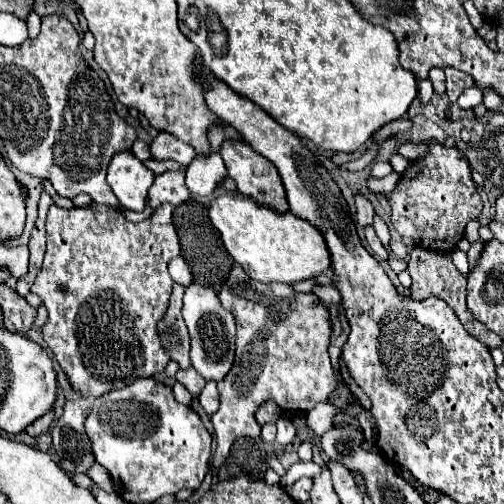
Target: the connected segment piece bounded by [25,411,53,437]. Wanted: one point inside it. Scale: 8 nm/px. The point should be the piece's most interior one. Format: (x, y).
(42, 424)

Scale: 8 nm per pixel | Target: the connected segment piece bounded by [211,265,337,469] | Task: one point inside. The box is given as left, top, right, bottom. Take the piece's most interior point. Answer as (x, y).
(282, 337)

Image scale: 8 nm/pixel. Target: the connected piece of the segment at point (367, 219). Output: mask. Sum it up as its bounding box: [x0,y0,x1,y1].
[355,195,375,227]

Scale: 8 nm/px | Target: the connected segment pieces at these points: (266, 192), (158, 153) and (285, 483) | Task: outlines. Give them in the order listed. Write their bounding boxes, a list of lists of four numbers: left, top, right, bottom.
[[221,139,289,211],[151,133,193,165],[281,461,321,491]]

